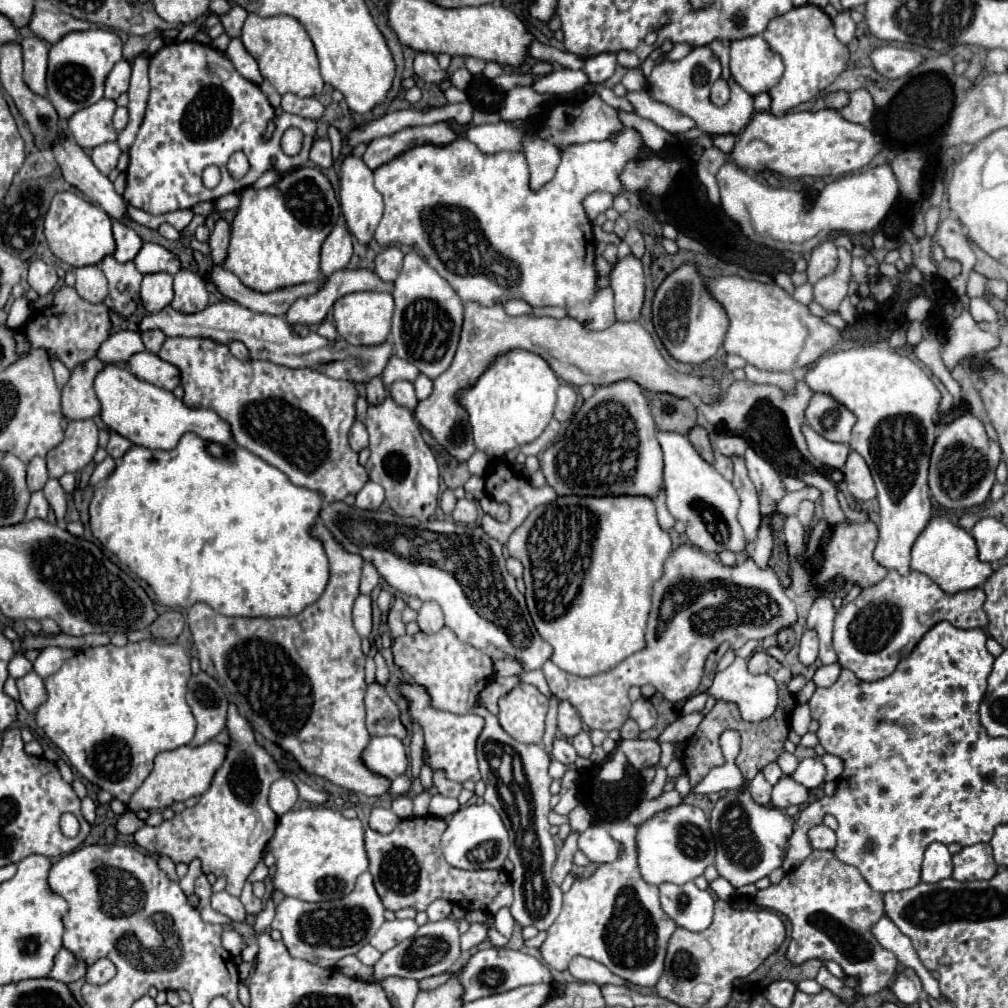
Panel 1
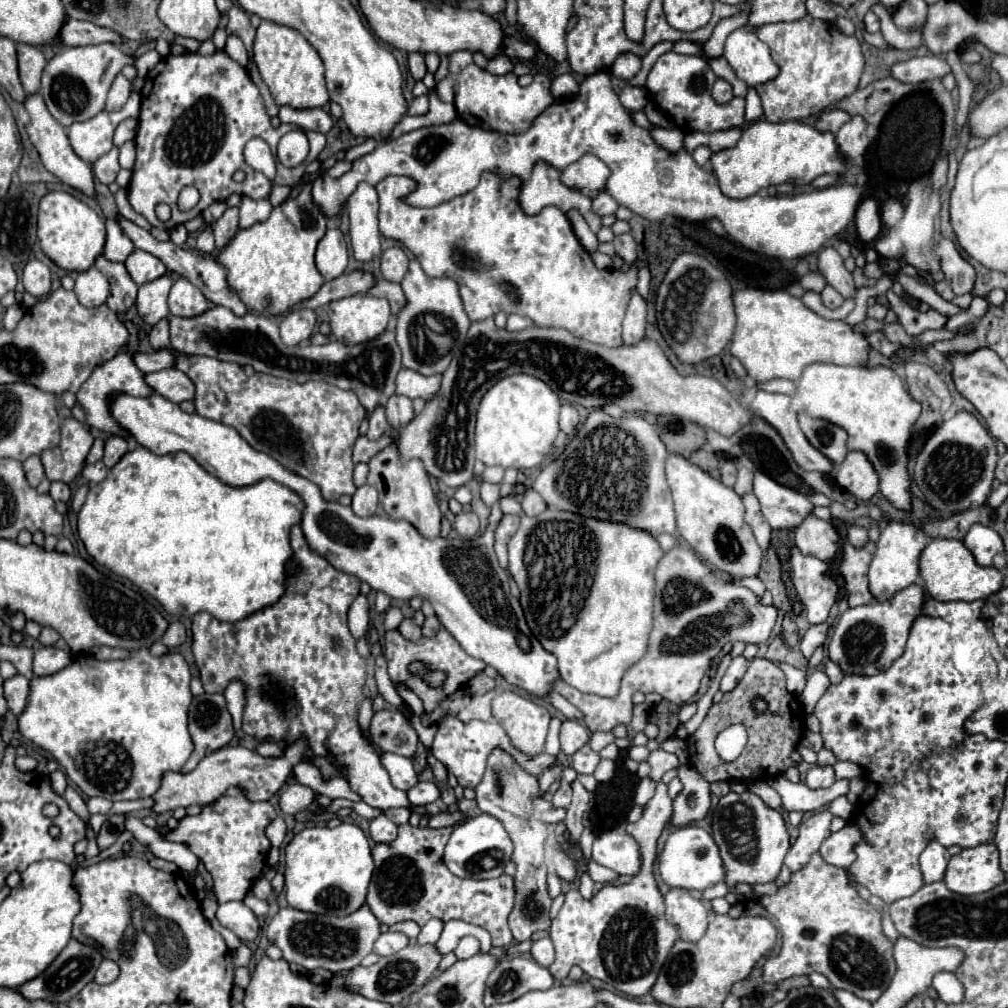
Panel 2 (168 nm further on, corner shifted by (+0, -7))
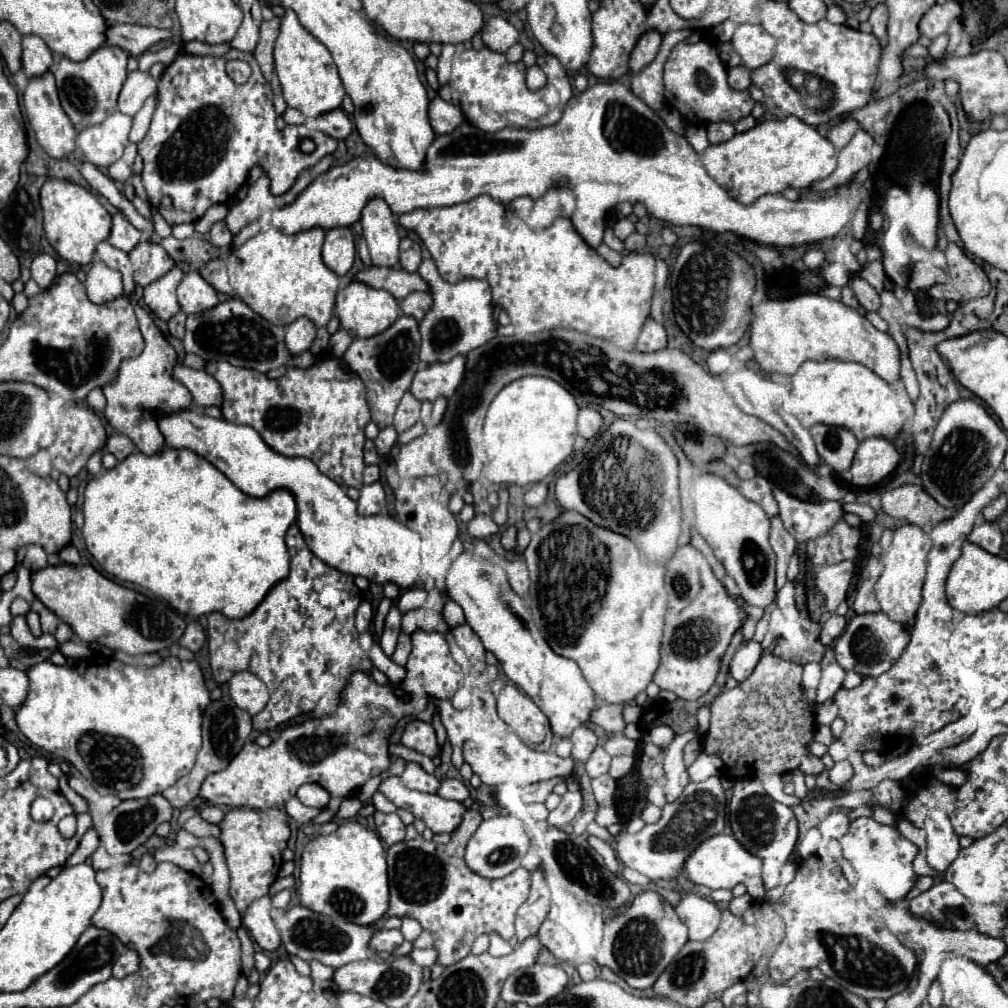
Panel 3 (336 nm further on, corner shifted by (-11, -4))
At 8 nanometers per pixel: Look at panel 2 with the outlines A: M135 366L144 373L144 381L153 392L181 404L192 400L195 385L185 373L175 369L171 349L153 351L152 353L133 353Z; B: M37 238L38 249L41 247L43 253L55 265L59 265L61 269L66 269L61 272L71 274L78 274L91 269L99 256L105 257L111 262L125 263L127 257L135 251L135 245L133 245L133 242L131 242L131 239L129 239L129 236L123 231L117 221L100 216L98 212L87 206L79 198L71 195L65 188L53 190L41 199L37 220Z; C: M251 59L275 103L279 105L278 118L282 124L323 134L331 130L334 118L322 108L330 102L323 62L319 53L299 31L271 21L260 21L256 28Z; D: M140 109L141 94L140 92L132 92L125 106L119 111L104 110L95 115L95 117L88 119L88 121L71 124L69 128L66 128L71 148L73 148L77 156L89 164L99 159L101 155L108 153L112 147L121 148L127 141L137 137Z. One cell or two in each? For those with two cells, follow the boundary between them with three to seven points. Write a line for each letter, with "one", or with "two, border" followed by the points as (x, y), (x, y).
A: two, border (172, 367), (169, 366), (144, 374)
B: two, border (106, 219), (106, 236), (102, 255)
C: two, border (280, 108), (284, 104), (294, 108), (321, 108)
D: two, border (137, 118), (125, 118), (114, 129), (112, 136), (112, 143), (114, 145)

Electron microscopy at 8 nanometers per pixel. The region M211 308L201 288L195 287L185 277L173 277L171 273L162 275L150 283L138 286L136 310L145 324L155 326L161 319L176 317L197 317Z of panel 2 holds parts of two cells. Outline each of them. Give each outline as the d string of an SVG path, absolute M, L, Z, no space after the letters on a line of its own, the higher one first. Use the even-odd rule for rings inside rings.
M168 273L138 286L136 310L145 324L155 326L161 319L170 317L168 297L174 280L175 277Z
M175 277L168 297L170 316L197 317L211 308L201 288L195 287L185 277Z

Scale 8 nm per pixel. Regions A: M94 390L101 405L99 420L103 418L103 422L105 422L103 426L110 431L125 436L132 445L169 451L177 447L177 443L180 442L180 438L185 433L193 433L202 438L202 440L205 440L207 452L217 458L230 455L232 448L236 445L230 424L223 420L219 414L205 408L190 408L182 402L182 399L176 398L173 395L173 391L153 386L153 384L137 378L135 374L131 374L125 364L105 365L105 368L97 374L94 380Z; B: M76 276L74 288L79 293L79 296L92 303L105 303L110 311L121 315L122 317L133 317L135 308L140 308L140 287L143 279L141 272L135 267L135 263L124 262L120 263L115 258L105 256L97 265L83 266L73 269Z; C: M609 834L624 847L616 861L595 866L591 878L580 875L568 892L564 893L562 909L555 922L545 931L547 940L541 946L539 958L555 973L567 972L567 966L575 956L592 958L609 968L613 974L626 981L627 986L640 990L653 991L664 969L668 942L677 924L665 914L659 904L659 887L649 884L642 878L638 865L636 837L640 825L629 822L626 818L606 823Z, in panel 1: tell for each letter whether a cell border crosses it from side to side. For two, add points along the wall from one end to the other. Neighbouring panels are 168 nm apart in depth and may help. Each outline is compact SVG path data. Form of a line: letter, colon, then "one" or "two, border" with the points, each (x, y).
A: one
B: two, border (98, 265), (107, 280), (107, 294), (104, 302)
C: one

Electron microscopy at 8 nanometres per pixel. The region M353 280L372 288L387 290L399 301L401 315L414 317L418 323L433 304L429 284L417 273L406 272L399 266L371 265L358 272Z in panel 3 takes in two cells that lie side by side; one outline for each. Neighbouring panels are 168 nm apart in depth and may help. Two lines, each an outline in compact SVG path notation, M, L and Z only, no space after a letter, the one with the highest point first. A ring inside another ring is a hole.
M371 265L353 278L372 288L390 292L398 301L403 300L410 292L429 291L429 284L417 273L406 272L402 267L382 267Z
M414 291L399 301L401 315L411 316L419 323L432 307L433 298L429 291Z

